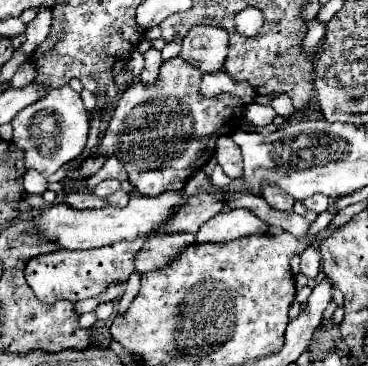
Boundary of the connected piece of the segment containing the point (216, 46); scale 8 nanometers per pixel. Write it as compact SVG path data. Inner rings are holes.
M194 26L182 42L182 58L202 74L222 70L228 56L228 32L218 26Z

